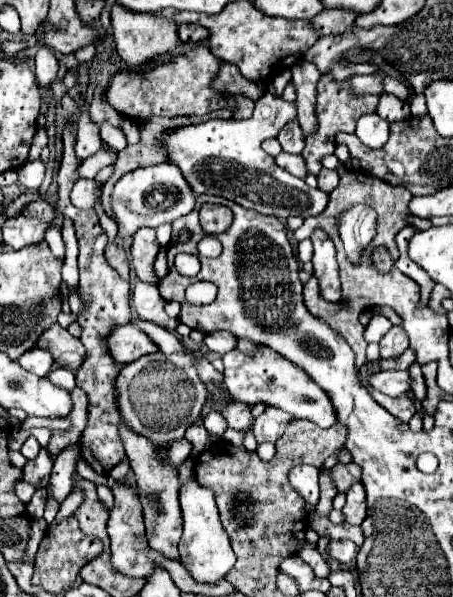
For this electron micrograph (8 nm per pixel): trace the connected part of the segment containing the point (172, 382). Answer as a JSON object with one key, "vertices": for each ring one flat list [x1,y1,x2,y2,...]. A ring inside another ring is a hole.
{"vertices":[[187,348,185,352,169,356,163,352,155,352,131,364,125,364,113,384,115,390,119,392,115,402,123,422,137,434,147,436,157,444,181,440,185,436,185,430,199,420,201,410,209,396,193,364,193,360,201,356,203,356,201,350]]}

